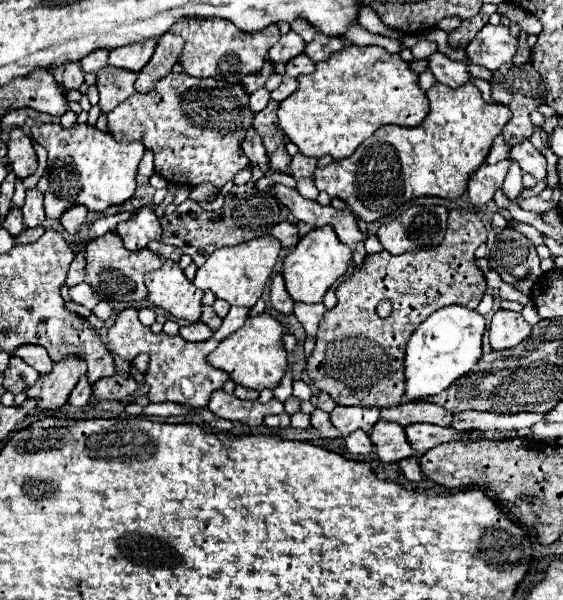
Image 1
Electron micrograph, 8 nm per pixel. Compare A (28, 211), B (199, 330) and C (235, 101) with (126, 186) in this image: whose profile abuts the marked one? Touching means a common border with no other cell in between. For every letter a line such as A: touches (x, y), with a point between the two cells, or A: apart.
A: touches (43, 200)
B: apart
C: touches (129, 141)

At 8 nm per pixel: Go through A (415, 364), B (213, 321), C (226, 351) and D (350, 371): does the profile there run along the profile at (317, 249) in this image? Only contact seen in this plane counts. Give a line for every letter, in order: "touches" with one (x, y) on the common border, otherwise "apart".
A: apart
B: apart
C: apart
D: touches (343, 277)

